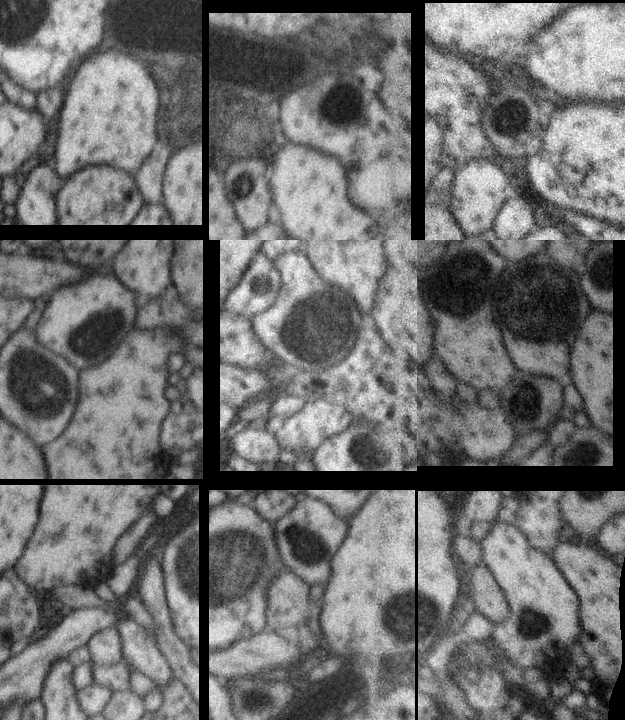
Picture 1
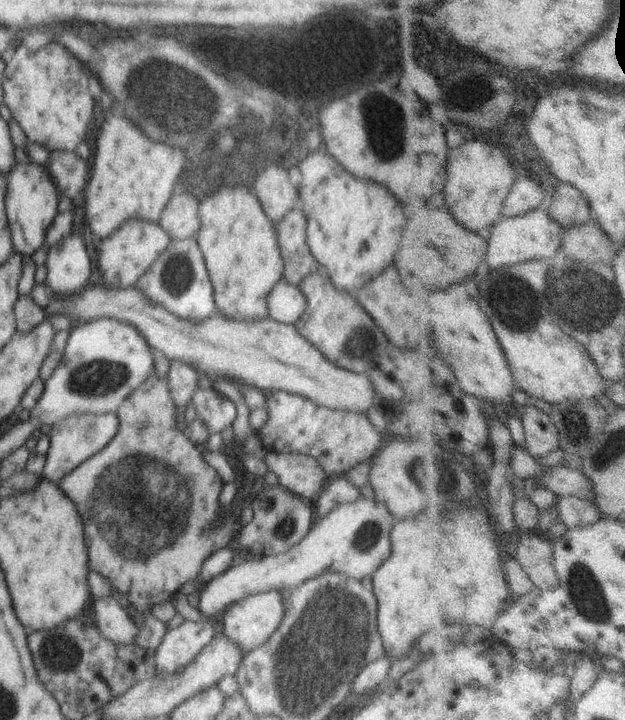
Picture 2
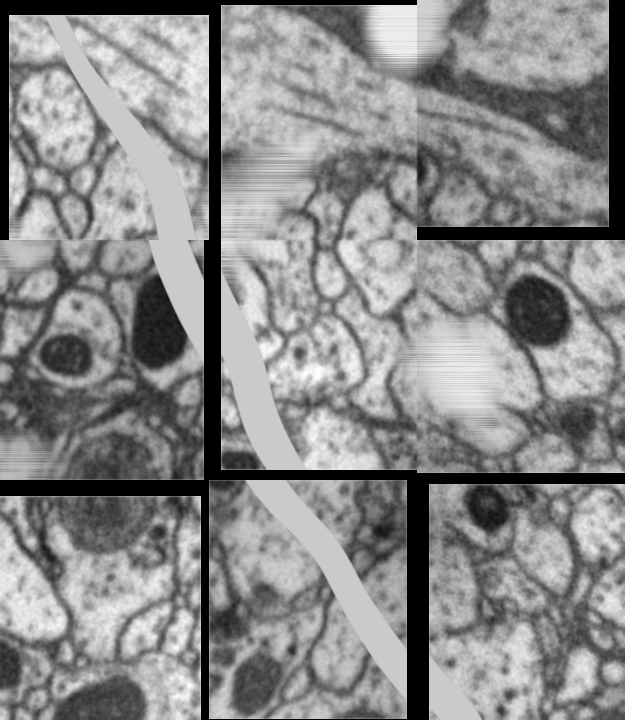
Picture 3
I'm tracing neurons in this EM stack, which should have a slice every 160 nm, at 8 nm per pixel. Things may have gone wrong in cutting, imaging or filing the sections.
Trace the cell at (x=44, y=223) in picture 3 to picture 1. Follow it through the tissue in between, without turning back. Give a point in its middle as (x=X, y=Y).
(x=9, y=134)

